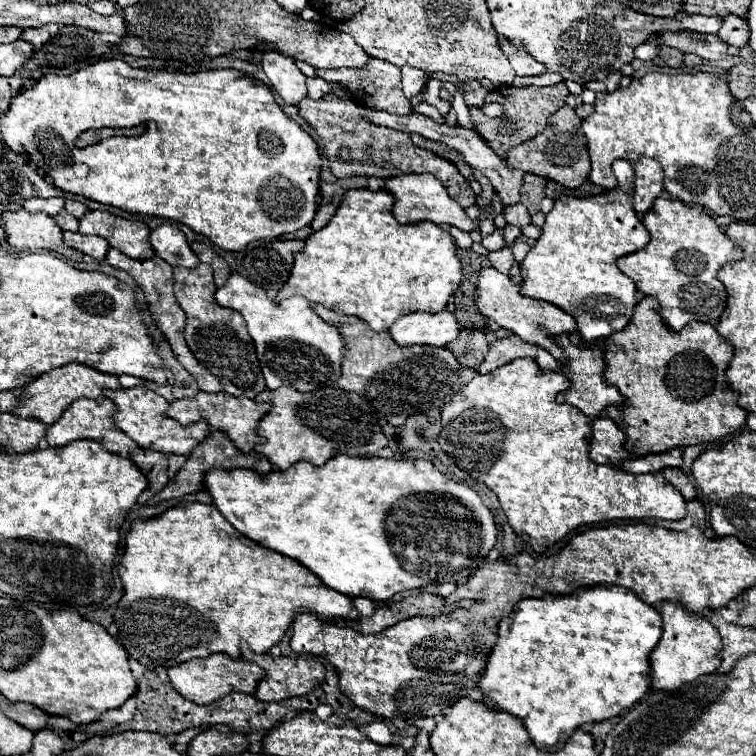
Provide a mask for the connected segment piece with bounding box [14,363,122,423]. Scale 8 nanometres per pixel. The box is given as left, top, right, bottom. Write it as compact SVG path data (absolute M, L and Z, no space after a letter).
M68 363L68 365L56 367L40 377L36 377L32 383L28 383L24 387L24 393L22 393L22 405L20 405L20 409L14 409L14 413L20 417L26 417L26 419L34 417L34 419L40 419L44 423L54 423L62 415L62 411L68 405L72 405L76 399L80 399L80 397L100 399L102 389L122 389L122 385L120 385L116 375L100 373L88 365Z

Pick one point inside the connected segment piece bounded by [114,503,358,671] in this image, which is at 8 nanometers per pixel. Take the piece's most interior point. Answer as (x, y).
(192, 586)

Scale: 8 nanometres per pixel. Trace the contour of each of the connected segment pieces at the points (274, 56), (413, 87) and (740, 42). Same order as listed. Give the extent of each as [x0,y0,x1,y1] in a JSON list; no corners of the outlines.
[[262,51,306,105],[402,67,424,97],[718,13,750,47]]

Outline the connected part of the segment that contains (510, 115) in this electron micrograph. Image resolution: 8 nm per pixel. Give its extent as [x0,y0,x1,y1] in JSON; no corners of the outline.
[470,81,570,159]

